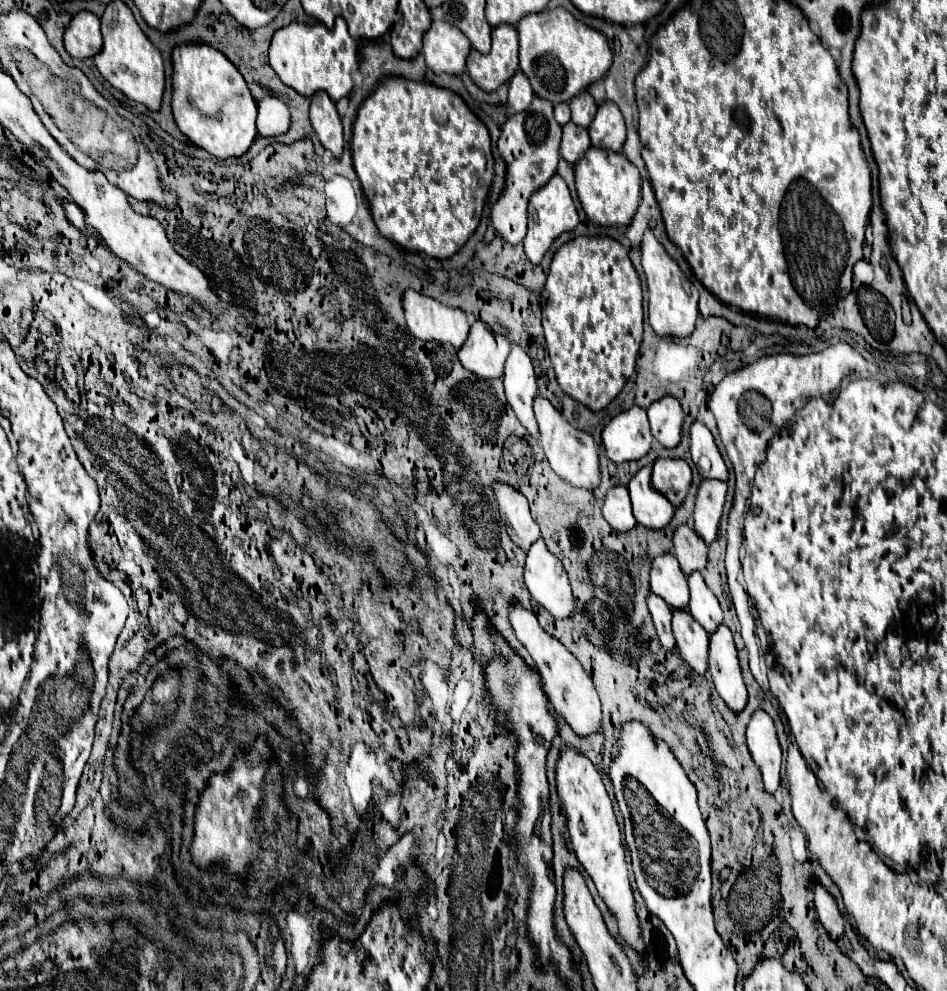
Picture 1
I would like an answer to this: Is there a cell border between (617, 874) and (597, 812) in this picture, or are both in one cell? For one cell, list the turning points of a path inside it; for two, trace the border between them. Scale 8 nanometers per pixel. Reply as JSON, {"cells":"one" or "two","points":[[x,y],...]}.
{"cells":"one","points":[[605,875]]}

